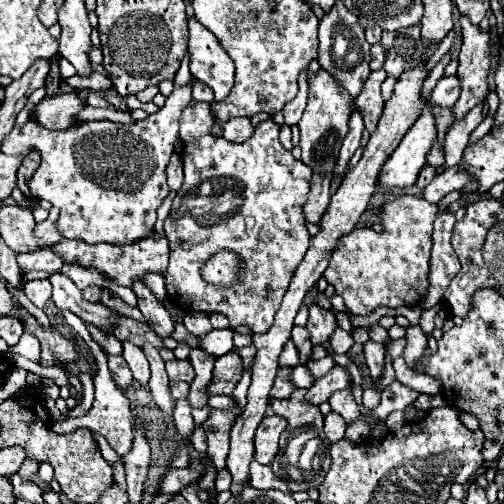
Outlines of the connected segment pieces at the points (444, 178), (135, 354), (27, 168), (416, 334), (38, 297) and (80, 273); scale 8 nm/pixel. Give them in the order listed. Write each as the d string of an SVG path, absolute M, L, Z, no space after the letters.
M456 167L452 169L444 169L440 171L432 183L424 189L424 199L430 201L430 203L438 203L444 195L448 195L450 191L458 189L458 191L464 191L464 185L466 185L466 175L458 173Z
M122 341L122 357L126 359L134 379L140 383L140 385L148 385L148 379L150 379L150 367L148 367L148 361L146 361L146 355L140 347L132 345L130 341Z
M32 150L29 155L24 157L18 169L16 185L25 195L31 195L26 180L34 174L34 171L38 169L40 163L40 154L36 150Z
M410 325L410 327L406 329L406 337L404 337L404 339L406 339L406 347L404 347L402 357L406 359L408 369L416 371L414 365L416 365L418 357L422 357L422 353L424 353L424 347L426 347L426 335L424 335L424 331L422 331L420 327Z
M30 279L24 285L26 297L40 309L44 309L46 301L52 297L52 285L48 279Z
M64 265L60 269L60 273L70 277L78 289L84 289L88 285L98 285L98 287L106 287L108 289L108 285L110 285L108 279L104 281L104 275L98 275L92 269L84 269L84 267L78 267L78 265Z

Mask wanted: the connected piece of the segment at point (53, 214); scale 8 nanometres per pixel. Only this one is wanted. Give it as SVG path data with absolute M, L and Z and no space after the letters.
M52 207L48 219L36 225L36 237L40 237L40 243L52 245L52 243L58 243L58 241L64 239L62 233L58 231L58 227L56 227L56 219L58 219L58 211Z

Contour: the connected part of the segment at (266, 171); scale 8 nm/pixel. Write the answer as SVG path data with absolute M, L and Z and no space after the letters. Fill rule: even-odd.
M188 103L180 115L184 183L164 223L170 241L170 265L164 277L170 299L188 313L222 313L228 317L230 327L248 325L250 333L264 333L272 327L274 315L310 241L302 207L308 201L312 171L282 147L278 129L274 121L264 121L248 141L232 143L212 135L208 103ZM208 179L212 185L210 195L202 195L200 187L192 191L192 185L208 183ZM236 197L240 199L238 209L222 217L226 199L232 203ZM222 247L240 253L244 259L244 281L236 289L212 287L198 273L204 259Z

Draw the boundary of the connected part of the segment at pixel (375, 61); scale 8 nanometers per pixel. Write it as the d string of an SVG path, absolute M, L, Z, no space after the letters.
M380 43L372 45L370 53L372 53L372 61L370 61L370 69L372 69L372 71L376 71L376 69L382 69L382 63L384 63L384 49L382 49L382 45L380 45Z

